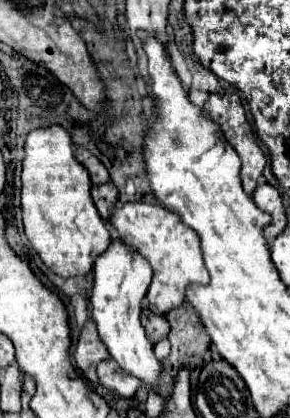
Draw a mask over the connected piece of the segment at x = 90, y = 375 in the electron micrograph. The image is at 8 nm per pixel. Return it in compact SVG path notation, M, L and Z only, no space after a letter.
M87 320L87 324L81 330L77 348L75 348L75 356L73 356L75 366L81 370L85 380L95 386L97 384L97 364L107 358L109 358L109 352L97 334L95 322Z

